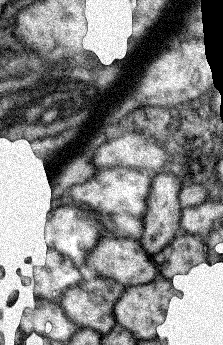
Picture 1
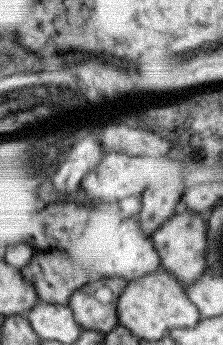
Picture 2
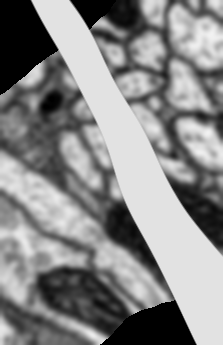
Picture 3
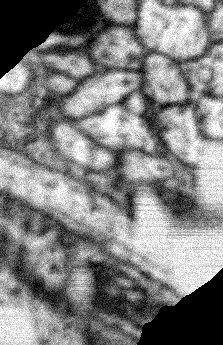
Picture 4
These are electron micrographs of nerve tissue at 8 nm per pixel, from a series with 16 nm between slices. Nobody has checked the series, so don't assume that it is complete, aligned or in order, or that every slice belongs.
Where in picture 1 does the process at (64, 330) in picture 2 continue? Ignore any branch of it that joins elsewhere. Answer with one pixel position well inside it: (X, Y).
(33, 316)

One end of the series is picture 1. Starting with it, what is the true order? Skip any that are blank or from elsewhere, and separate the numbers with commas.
1, 4, 2, 3

